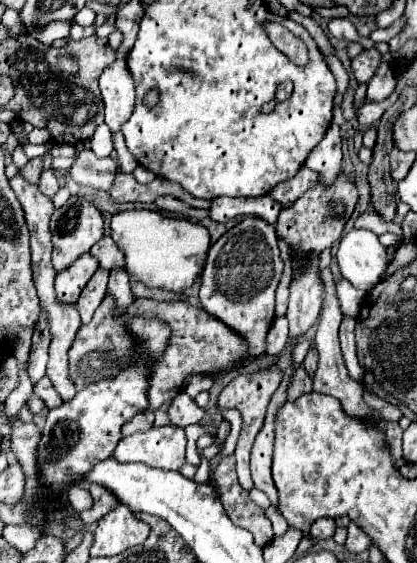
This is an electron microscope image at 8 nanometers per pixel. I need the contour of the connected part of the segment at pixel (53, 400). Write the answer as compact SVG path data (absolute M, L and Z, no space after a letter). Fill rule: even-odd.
M43 376L43 378L33 386L33 394L39 396L39 398L47 404L47 408L55 408L55 406L59 406L59 404L63 402L63 400L59 398L59 394L53 390L53 386L51 386L51 382L49 382L47 376Z

